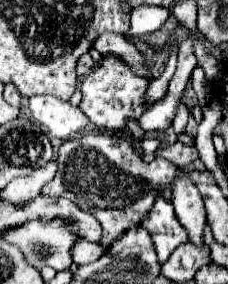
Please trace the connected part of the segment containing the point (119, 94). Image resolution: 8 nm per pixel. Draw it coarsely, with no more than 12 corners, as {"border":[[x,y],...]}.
{"border":[[106,54],[80,84],[80,110],[118,132],[144,114],[150,80]]}

